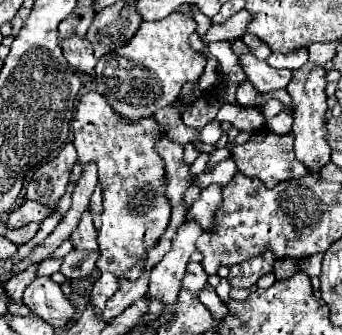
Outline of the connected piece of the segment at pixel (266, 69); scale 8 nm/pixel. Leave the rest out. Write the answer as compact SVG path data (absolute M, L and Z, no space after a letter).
M234 39L234 41L228 41L228 43L232 45L232 51L234 51L236 59L238 59L238 65L244 69L246 79L254 85L254 89L258 89L260 93L286 89L286 85L290 83L292 71L272 69L266 61L256 59L242 39Z

